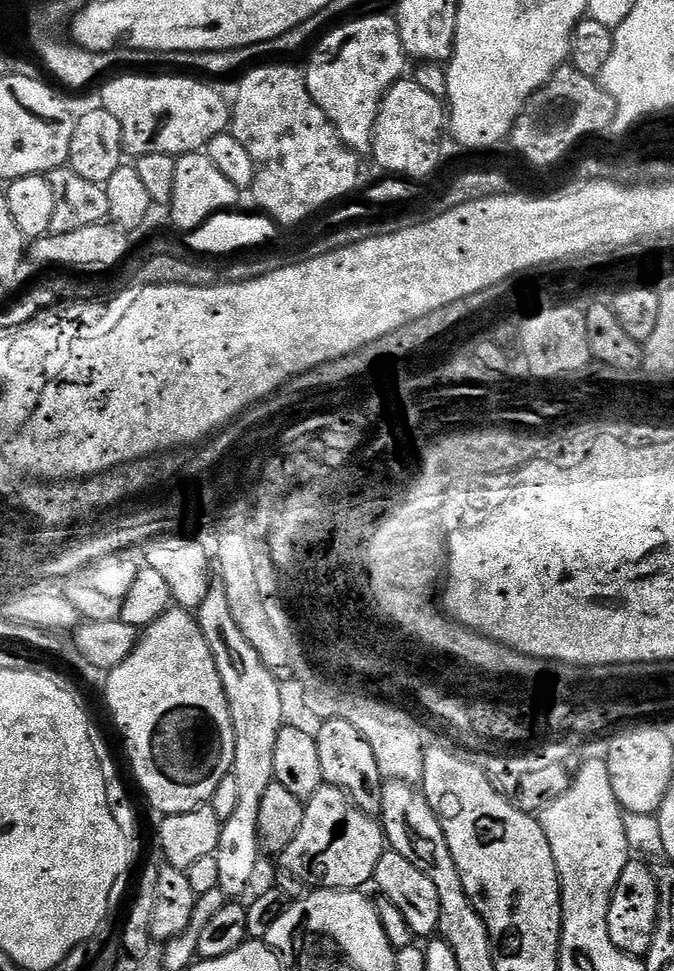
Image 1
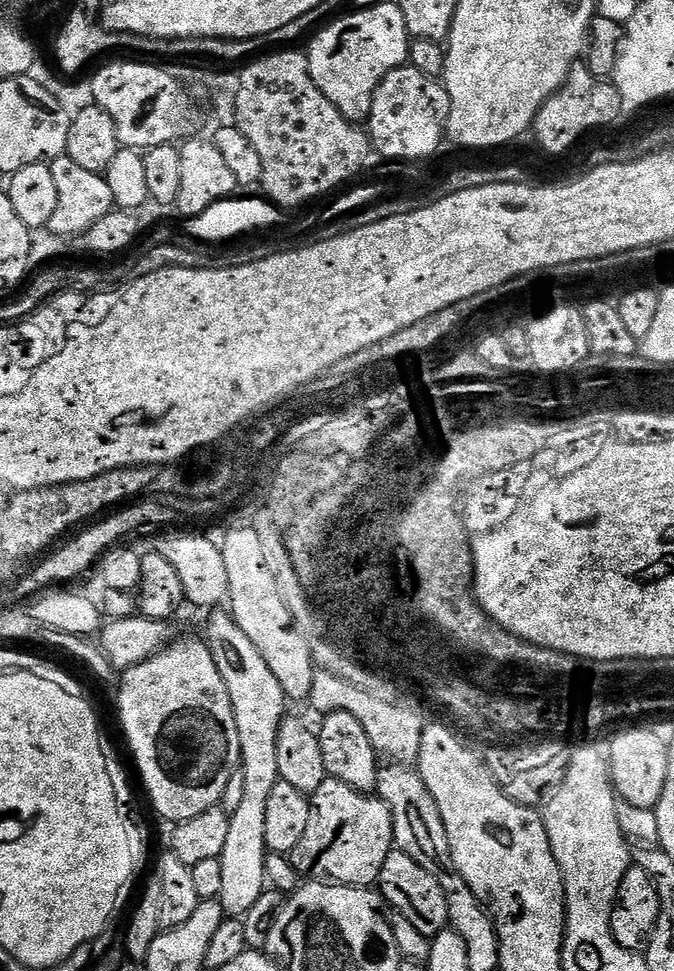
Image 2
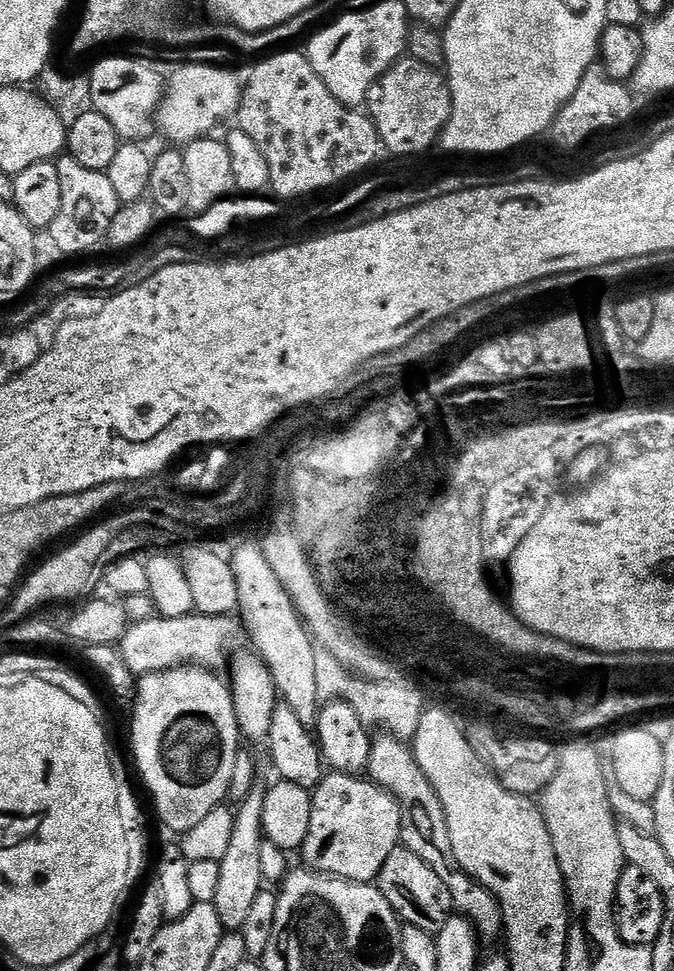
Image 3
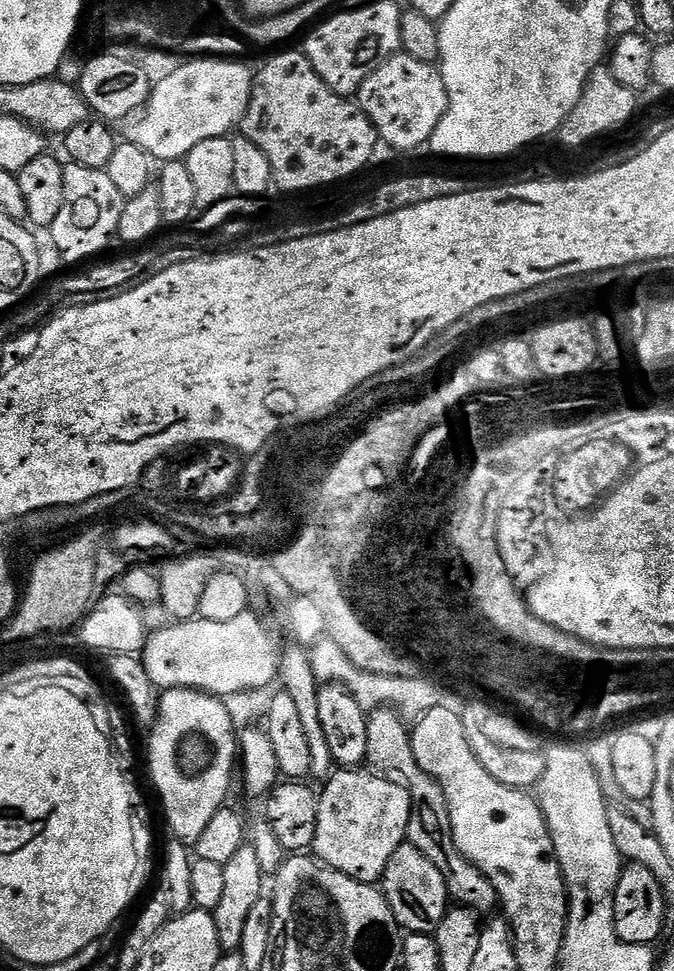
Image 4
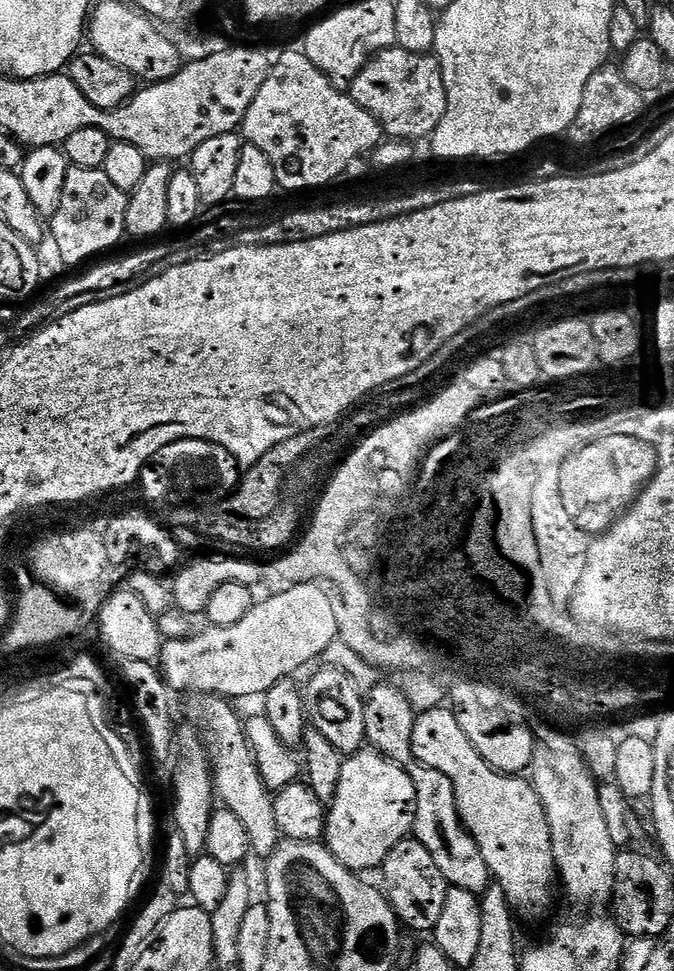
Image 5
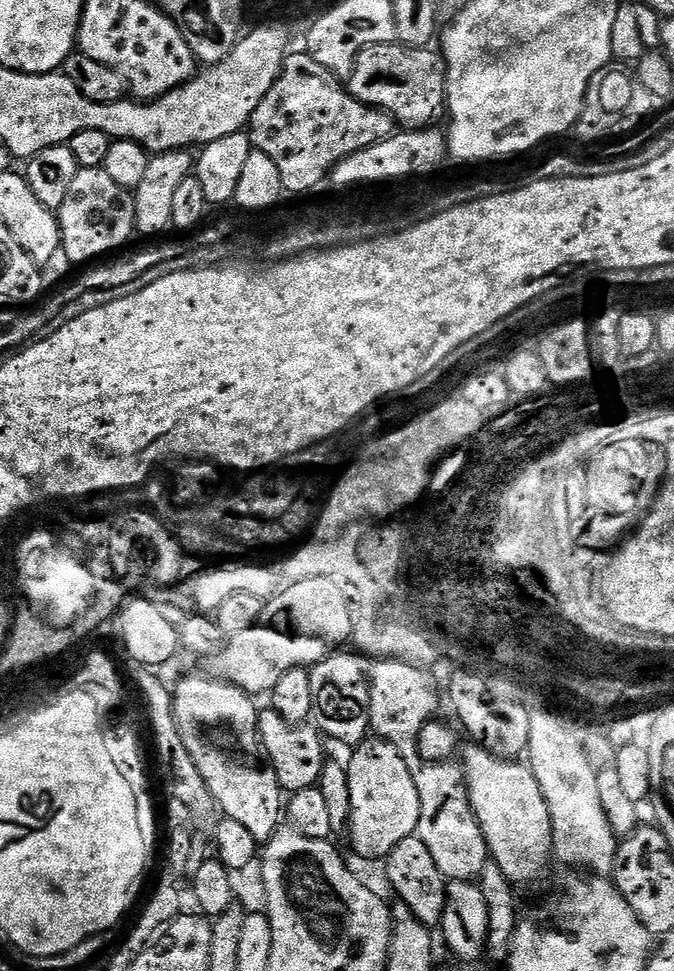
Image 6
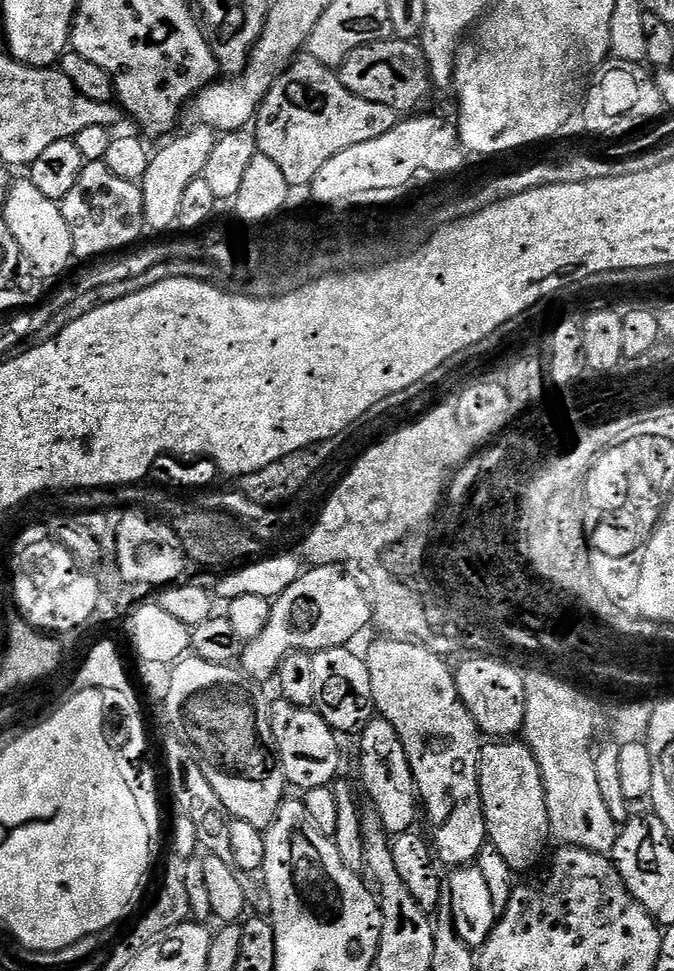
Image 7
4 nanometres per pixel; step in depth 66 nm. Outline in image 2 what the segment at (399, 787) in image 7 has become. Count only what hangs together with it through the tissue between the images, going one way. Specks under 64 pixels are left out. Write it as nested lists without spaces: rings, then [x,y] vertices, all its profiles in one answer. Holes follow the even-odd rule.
[[[325,778],[310,799],[312,809],[306,834],[290,853],[296,875],[322,884],[371,889],[380,879],[386,858],[394,851],[392,815],[387,804],[375,794],[359,792],[346,782],[331,778]]]

